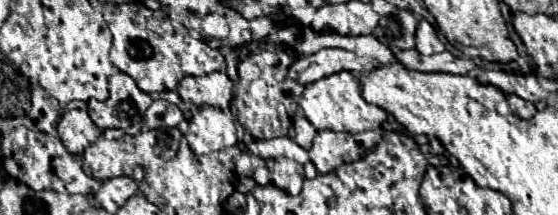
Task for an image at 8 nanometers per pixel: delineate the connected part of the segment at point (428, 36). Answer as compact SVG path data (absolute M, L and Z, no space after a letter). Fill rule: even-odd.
M422 20L418 24L418 30L416 30L416 50L420 54L426 54L426 56L445 50L445 46L437 37L436 30L426 20Z

